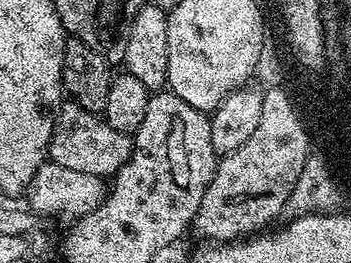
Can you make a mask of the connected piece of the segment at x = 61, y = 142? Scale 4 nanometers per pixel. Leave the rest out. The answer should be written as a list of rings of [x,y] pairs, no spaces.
[[[63,100],[58,114],[54,116],[49,160],[55,161],[61,167],[110,179],[120,171],[120,167],[124,167],[124,163],[128,163],[133,150],[131,134],[116,131],[116,127],[109,125],[105,117],[91,115],[88,111],[79,109],[75,101]]]

